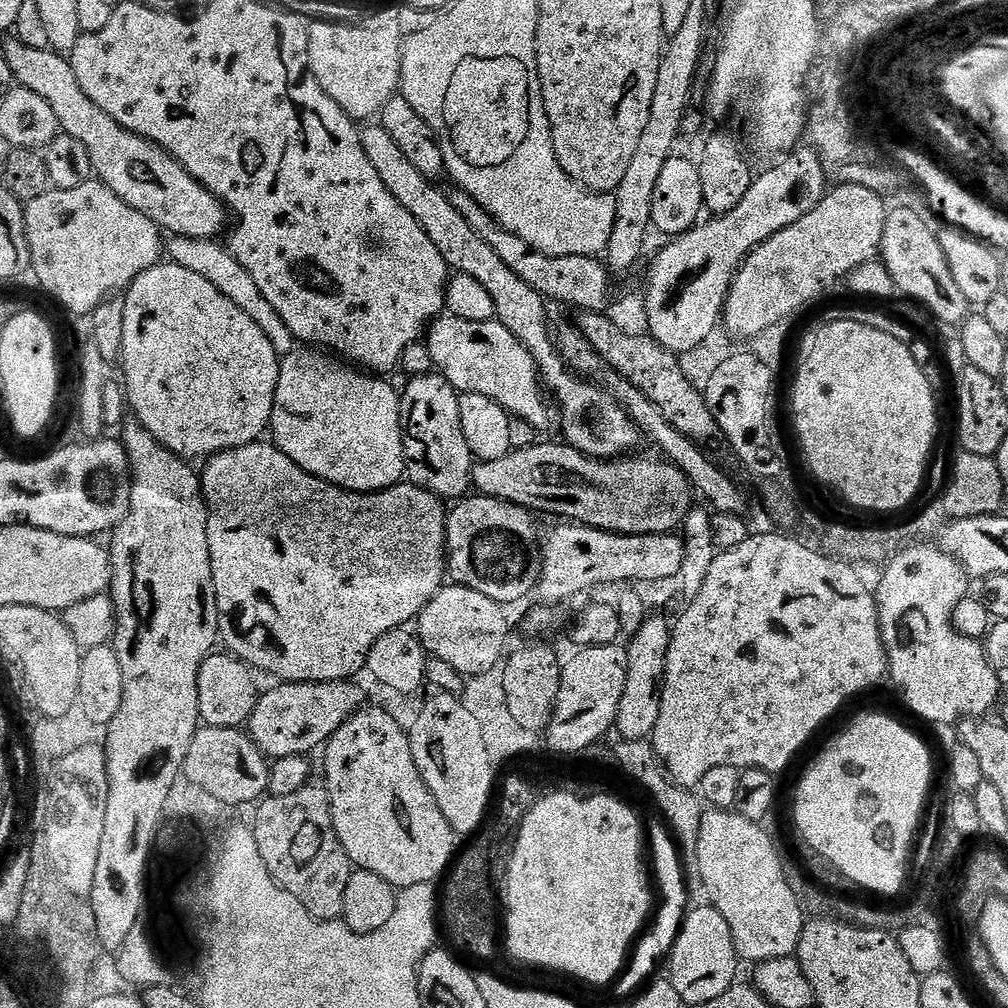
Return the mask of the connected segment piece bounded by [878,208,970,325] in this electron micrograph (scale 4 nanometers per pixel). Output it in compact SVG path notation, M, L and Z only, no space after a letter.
M896 208L884 217L884 233L880 243L879 259L896 282L901 293L913 296L920 304L925 304L939 323L959 325L969 315L968 299L958 290L954 274L946 264L946 254L942 254L940 237L912 208Z

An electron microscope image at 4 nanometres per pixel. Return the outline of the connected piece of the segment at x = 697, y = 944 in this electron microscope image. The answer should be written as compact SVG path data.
M711 906L692 908L683 917L676 939L670 945L670 955L667 957L667 979L672 981L674 990L678 990L681 1005L698 1006L702 1002L710 1002L726 994L732 985L737 983L736 964L738 957L734 938L730 934L730 925L718 910Z

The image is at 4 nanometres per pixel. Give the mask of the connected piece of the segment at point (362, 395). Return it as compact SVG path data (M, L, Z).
M300 346L281 359L270 425L271 435L276 435L276 447L298 466L302 466L302 470L314 474L319 480L328 480L340 488L348 488L351 492L380 492L401 483L406 465L404 422L400 415L401 397L397 389L395 392L384 381L387 379L379 375L369 374L359 367L331 358L336 359L327 351L317 350L312 346Z

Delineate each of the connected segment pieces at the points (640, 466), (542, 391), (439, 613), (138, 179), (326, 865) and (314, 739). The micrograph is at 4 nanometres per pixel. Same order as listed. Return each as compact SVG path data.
M537 442L531 444L528 448L513 448L511 452L507 452L502 458L481 460L473 463L472 488L475 489L479 495L498 498L511 504L517 504L536 514L541 514L540 512L553 512L554 515L560 516L556 518L563 518L565 521L575 522L577 524L587 524L589 528L601 528L604 532L621 532L624 536L641 536L642 534L658 534L659 532L675 533L677 529L683 525L688 512L694 508L694 502L692 502L694 489L692 485L689 484L687 477L684 476L684 471L676 467L671 460L665 458L663 455L632 456L636 454L624 454L619 458L598 460L587 456L585 452L579 452L577 448L572 448L567 442L559 443L560 444L543 444L543 442Z
M441 314L427 329L426 343L433 365L457 392L482 394L537 430L550 427L552 420L554 424L554 408L546 395L546 385L532 352L499 320L467 320L461 316Z
M449 583L441 588L438 594L434 594L434 598L430 598L428 605L420 612L418 635L429 656L442 658L442 662L454 666L454 670L458 670L465 678L481 676L493 671L505 659L504 647L508 644L508 616L504 612L507 611L498 602L486 598L486 594L478 594L478 590L470 590L464 584Z
M18 38L11 39L5 42L2 55L8 59L8 65L13 77L18 81L19 87L34 90L34 94L46 98L46 102L50 102L50 106L54 106L54 110L60 115L61 129L67 135L78 138L78 142L82 142L82 146L86 146L92 159L95 175L107 184L112 193L122 197L132 208L136 208L139 212L145 212L152 221L160 225L161 229L168 231L169 228L176 236L219 237L219 232L224 228L226 208L210 189L195 180L188 173L188 169L182 167L173 158L172 153L160 147L159 144L155 144L147 136L140 136L129 128L123 128L115 118L106 114L106 110L102 110L95 104L86 94L86 90L82 90L76 77L76 71L72 69L71 63L61 53L52 48L26 46Z
M309 782L294 790L294 794L261 799L256 810L258 854L262 854L262 862L266 862L274 882L294 894L315 920L340 920L343 894L354 865L334 830L327 787Z
M352 680L334 682L280 682L256 702L254 714L246 728L252 741L272 760L287 756L308 756L312 751L323 749L328 739L342 727L351 716L365 707L364 692Z

